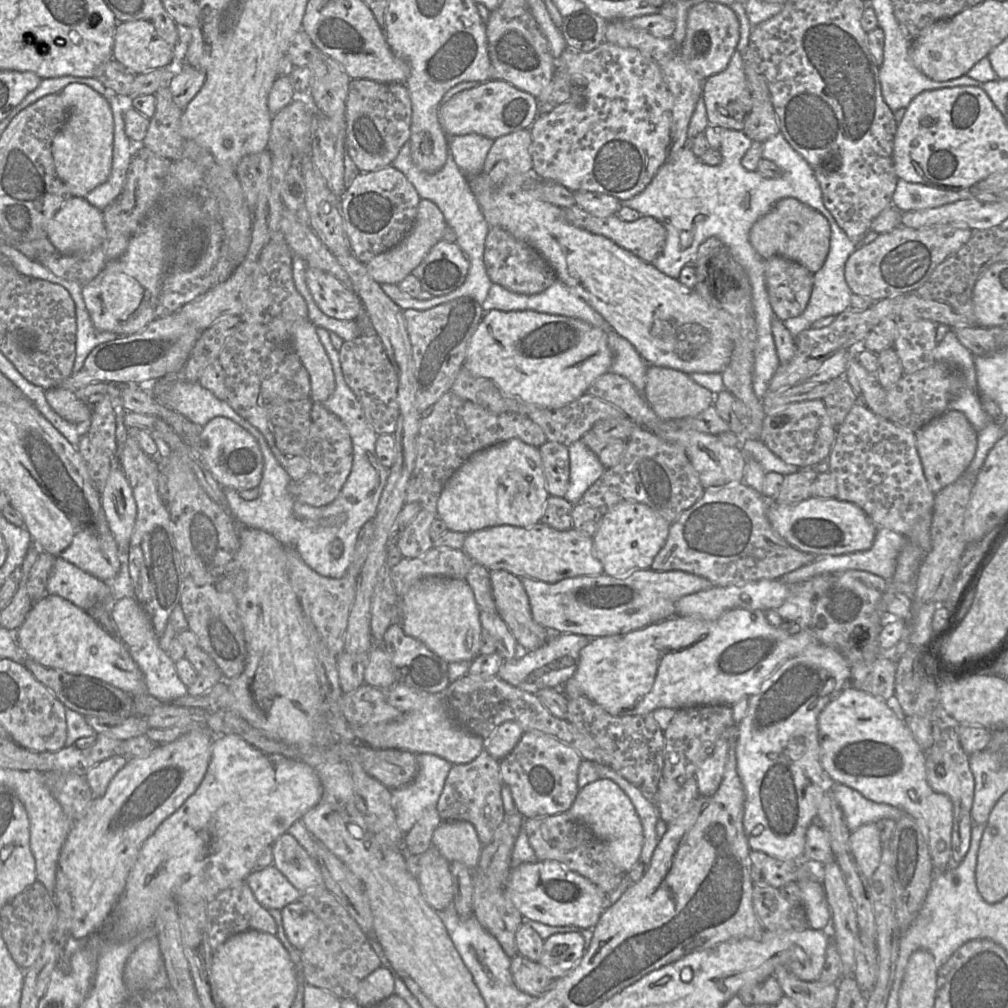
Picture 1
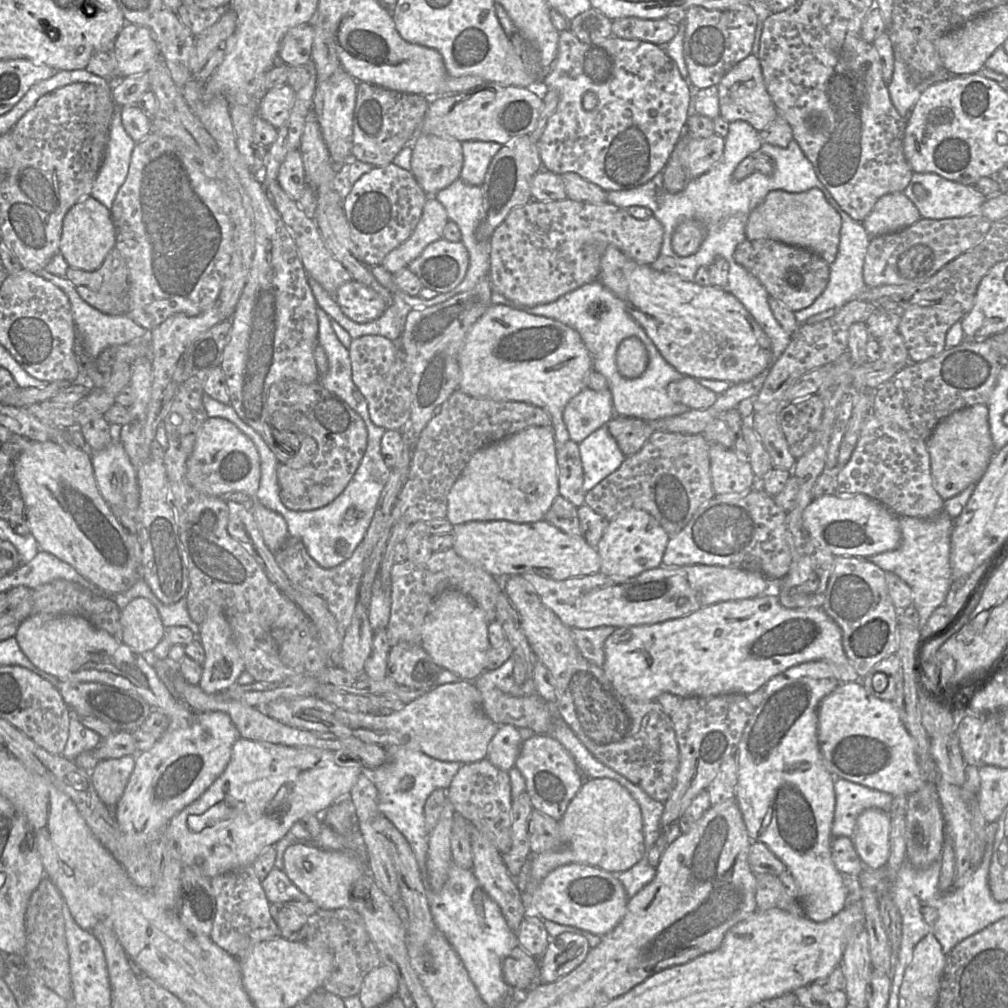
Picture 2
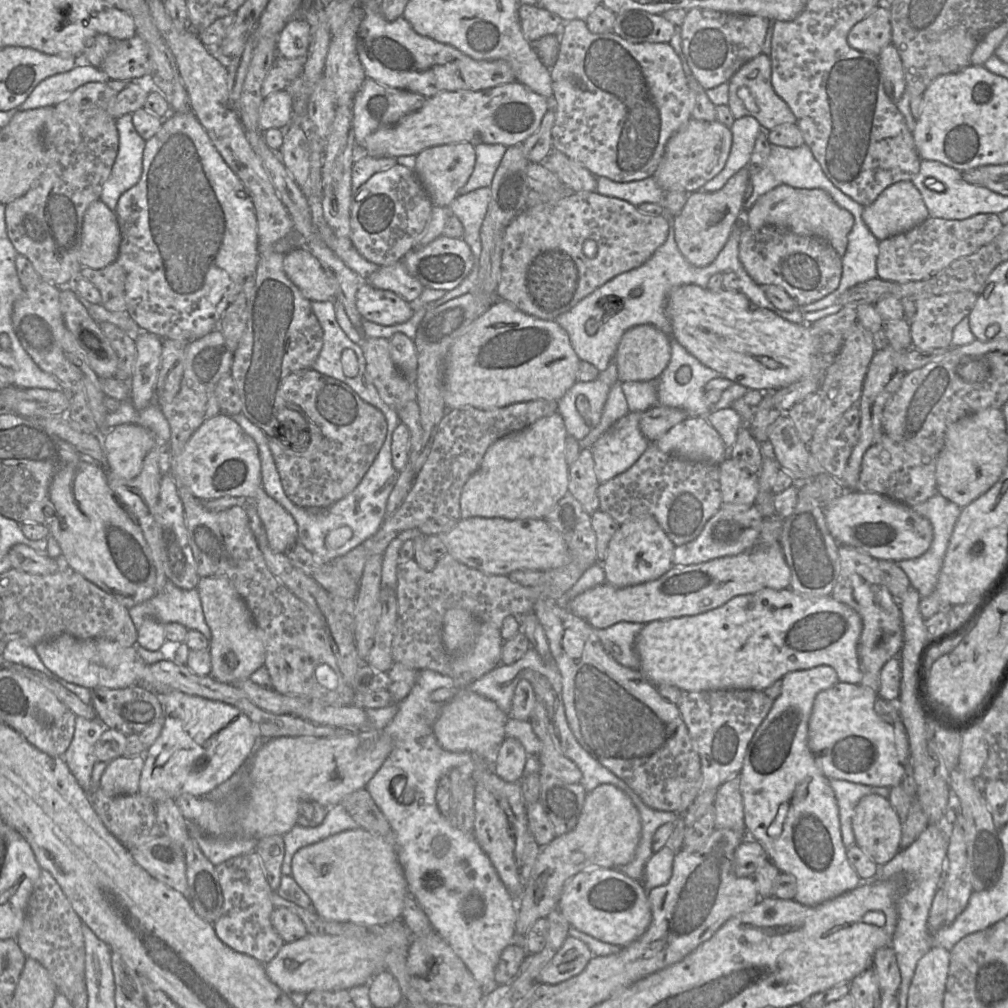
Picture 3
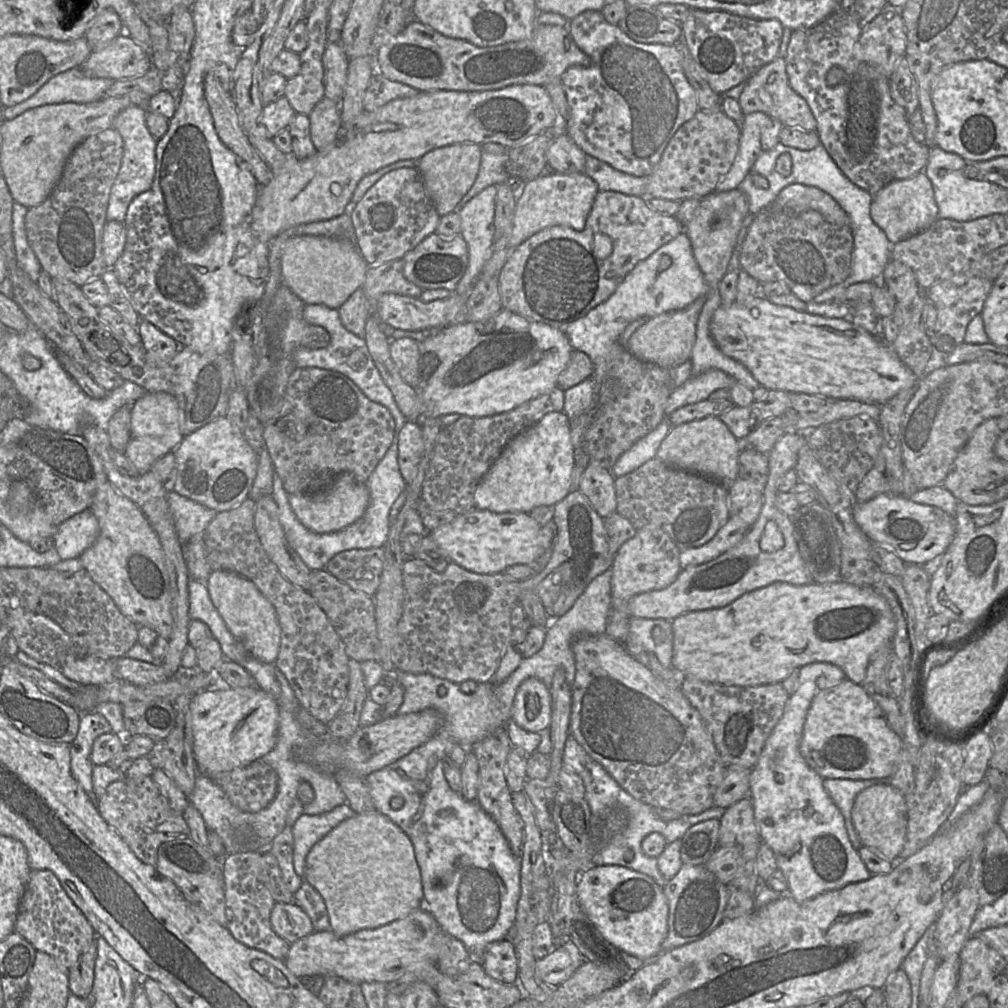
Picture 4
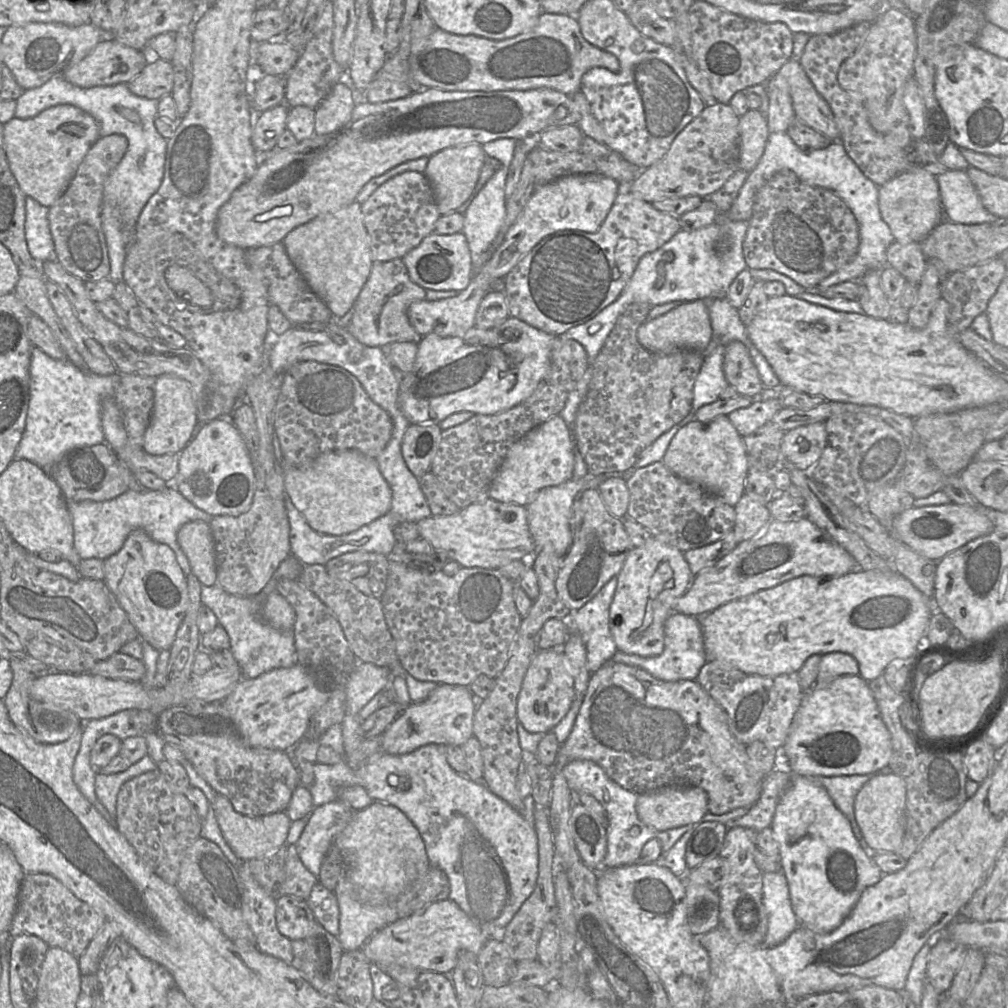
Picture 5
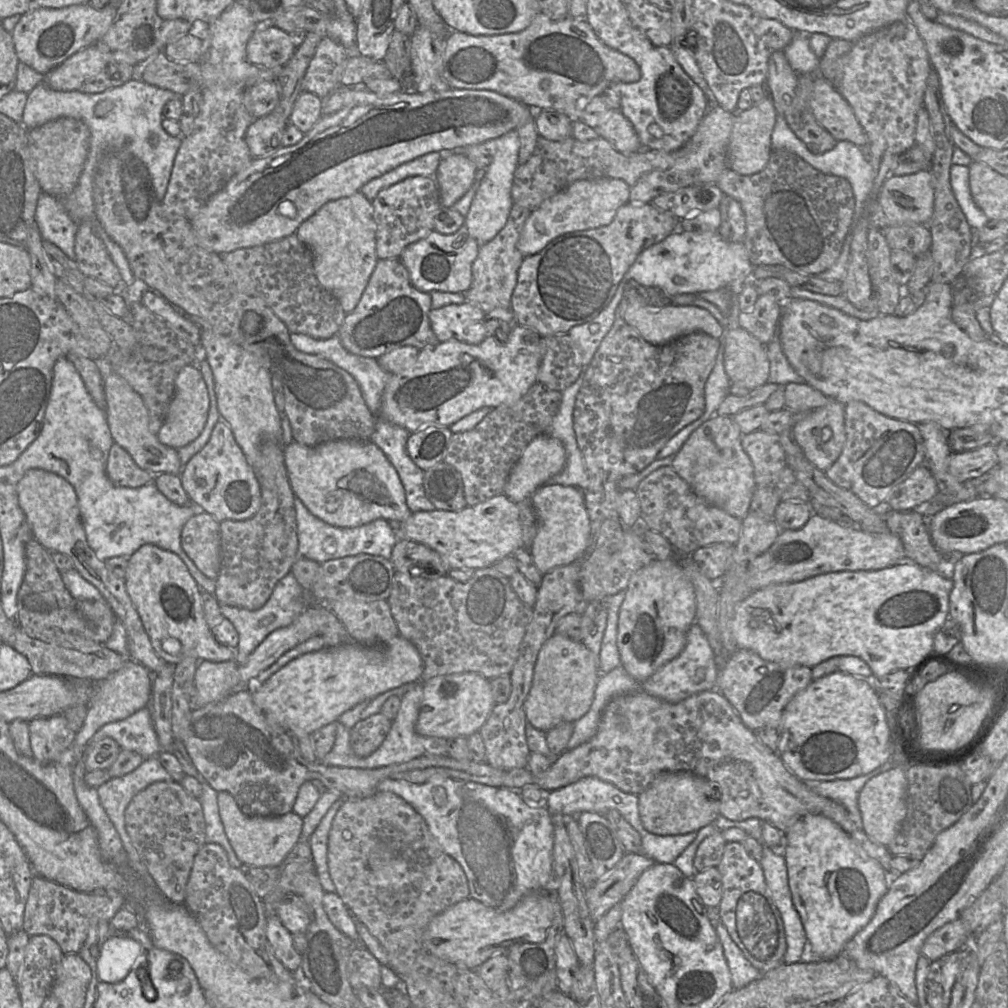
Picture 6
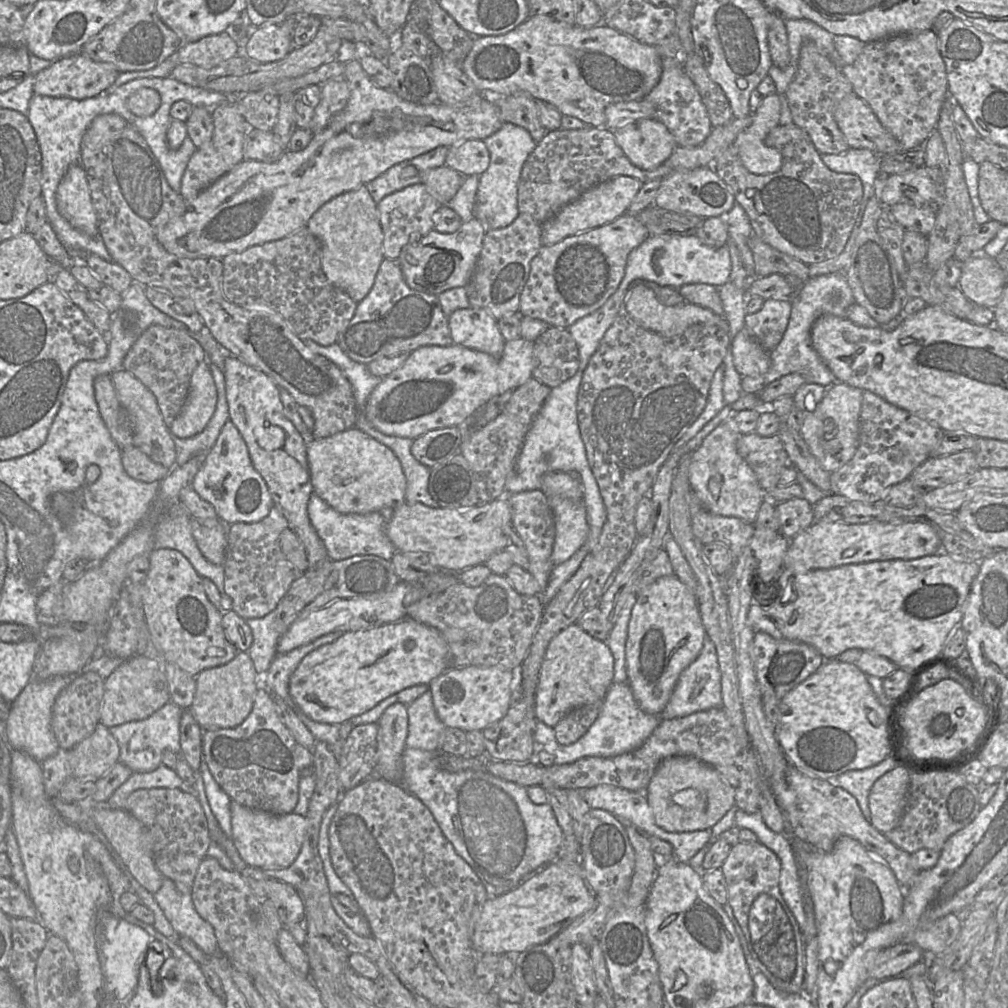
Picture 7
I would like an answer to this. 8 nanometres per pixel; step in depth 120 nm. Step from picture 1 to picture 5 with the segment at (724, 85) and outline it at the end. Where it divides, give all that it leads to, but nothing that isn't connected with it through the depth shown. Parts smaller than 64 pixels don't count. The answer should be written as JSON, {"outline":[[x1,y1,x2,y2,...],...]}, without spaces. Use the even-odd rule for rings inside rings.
{"outline":[[790,58,778,73,786,78,795,117,832,141,839,141,839,130,827,101,818,93,801,64]]}

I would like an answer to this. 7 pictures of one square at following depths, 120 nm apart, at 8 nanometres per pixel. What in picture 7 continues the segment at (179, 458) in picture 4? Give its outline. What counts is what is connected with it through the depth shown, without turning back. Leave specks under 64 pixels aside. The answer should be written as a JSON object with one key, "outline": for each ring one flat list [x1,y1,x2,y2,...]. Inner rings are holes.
{"outline":[[231,421,225,423,214,445,204,455,203,464,193,478,191,488,213,506,218,518,226,525,261,521,273,507,267,485,254,468,247,445]]}

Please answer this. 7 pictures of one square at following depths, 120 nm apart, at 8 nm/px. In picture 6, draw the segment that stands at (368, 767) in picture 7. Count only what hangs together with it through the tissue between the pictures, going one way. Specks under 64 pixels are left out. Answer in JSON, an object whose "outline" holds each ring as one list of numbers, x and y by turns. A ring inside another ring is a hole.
{"outline":[[376,713,360,720,350,729,350,744,359,757,367,757,376,751,386,738,392,721,383,713]]}

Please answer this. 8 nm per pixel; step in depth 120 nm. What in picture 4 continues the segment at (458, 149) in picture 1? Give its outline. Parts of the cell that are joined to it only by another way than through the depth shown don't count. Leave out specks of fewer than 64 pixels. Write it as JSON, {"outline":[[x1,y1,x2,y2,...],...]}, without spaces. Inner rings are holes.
{"outline":[[482,150,481,163,476,179,457,205,460,210,471,198,490,185,500,185,508,181,506,163,509,162,508,153,493,154]]}

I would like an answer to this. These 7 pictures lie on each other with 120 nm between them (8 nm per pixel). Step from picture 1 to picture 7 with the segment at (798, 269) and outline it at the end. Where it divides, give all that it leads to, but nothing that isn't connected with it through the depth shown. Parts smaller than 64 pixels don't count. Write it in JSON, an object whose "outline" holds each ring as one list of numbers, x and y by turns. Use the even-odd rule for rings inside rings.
{"outline":[[794,123,777,125,768,133,764,142,766,146,779,151,782,156,782,166,777,172,766,175,750,173,742,164,733,144,719,155,712,166,730,188,736,203,748,215,753,235,807,266,836,258,843,251,859,213,863,195,860,179,853,174,829,170,807,132]]}

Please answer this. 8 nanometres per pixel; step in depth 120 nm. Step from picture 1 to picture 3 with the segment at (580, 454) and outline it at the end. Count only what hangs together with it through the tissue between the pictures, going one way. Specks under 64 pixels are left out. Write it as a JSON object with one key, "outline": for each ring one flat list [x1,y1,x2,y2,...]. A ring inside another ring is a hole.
{"outline":[[628,412,615,421,591,446,594,470,600,484,628,470,650,441,639,428,641,412]]}

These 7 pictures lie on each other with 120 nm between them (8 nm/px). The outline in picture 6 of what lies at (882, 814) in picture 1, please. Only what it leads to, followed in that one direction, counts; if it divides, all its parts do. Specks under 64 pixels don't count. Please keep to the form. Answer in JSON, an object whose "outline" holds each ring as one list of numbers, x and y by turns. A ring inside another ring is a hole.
{"outline":[[891,754,886,763,865,775,851,779,805,782,819,795,831,799,845,807,850,819,854,822,857,828,863,829,861,813,858,808,858,796,861,789,872,777,896,767,897,766,894,764]]}

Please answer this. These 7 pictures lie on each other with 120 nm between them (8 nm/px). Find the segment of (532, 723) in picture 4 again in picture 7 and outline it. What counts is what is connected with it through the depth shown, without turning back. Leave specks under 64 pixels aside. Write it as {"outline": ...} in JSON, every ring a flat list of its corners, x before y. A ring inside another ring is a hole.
{"outline":[[577,624,559,632,548,644,535,691,537,721,554,728,571,710,604,700,614,676,614,658,606,642,587,634]]}

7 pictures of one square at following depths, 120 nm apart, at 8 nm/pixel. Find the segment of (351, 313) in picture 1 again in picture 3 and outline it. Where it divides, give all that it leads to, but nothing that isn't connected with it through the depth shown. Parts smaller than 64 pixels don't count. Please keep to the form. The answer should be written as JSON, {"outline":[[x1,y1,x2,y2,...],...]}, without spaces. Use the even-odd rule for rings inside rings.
{"outline":[[364,281,356,294,360,315,369,322,383,326,401,324,414,314,411,303,390,290,383,290]]}

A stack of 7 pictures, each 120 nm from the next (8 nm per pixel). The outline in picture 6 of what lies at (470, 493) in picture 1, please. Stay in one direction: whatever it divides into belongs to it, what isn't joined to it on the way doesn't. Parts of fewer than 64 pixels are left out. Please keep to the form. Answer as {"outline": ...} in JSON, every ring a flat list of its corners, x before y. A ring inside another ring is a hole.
{"outline":[[545,432,535,437,512,468,503,494,516,503,528,500,566,464,562,442]]}

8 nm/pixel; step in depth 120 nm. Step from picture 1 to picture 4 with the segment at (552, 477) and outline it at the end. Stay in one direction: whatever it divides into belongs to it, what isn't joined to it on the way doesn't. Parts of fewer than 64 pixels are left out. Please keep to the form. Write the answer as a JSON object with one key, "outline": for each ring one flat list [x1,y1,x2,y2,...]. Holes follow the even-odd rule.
{"outline":[[590,460,584,468,578,491,589,500,595,511,605,518,616,512,615,476,599,462]]}

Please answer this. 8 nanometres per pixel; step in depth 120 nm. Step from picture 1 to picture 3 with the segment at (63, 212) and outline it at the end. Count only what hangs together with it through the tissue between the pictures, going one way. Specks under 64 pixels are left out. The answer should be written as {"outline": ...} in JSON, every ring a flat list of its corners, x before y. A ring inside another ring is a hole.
{"outline":[[100,200,87,208,79,261,82,267,102,269,117,260,121,233,116,215]]}

